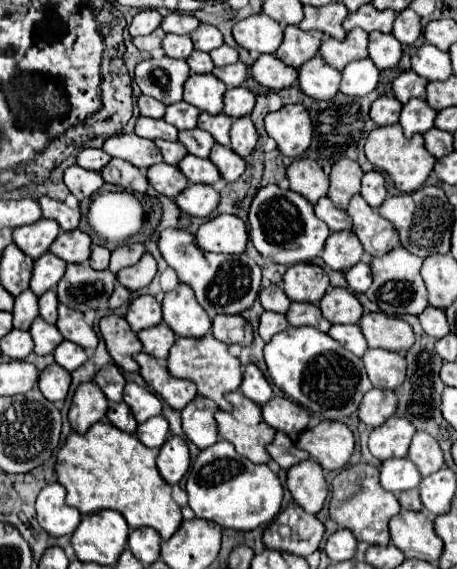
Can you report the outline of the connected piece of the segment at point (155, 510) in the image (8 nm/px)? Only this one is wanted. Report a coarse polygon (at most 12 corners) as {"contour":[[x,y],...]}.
{"contour":[[111,423],[73,431],[55,473],[81,515],[167,539],[181,509],[159,449]]}

